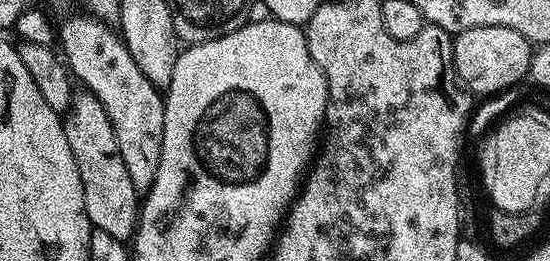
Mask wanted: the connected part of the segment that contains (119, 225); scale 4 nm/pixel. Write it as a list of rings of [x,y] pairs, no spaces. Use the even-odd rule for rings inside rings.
[[[79,94],[70,105],[64,126],[72,157],[76,157],[76,165],[80,169],[84,209],[90,218],[91,228],[123,241],[133,240],[134,232],[138,230],[140,192],[132,185],[132,177],[128,177],[128,168],[124,165],[124,157],[120,157],[120,145],[116,141],[112,121],[108,121],[108,113],[104,113],[104,105],[100,105],[94,95]]]

